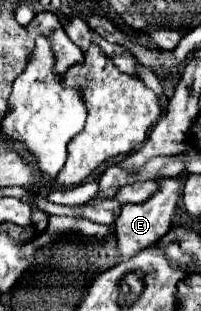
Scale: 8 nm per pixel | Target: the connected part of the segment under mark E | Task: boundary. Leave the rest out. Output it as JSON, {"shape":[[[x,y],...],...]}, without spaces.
{"shape":[[[160,177],[156,181],[160,183],[160,191],[154,197],[150,197],[150,201],[146,203],[140,203],[140,205],[126,203],[122,207],[120,217],[114,223],[116,237],[118,237],[118,261],[134,257],[140,249],[152,247],[158,239],[162,239],[170,231],[170,221],[176,209],[176,201],[178,201],[182,183],[176,177]]]}

